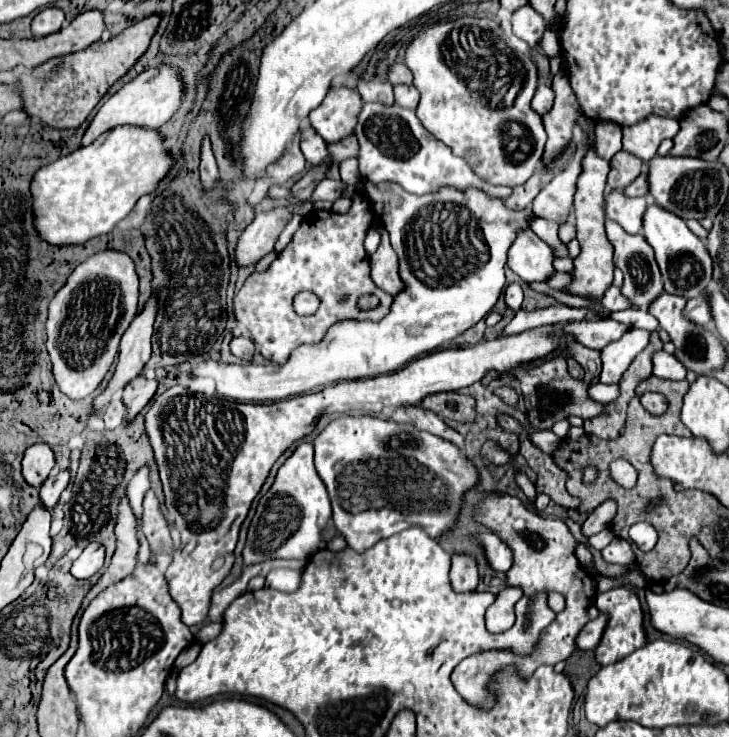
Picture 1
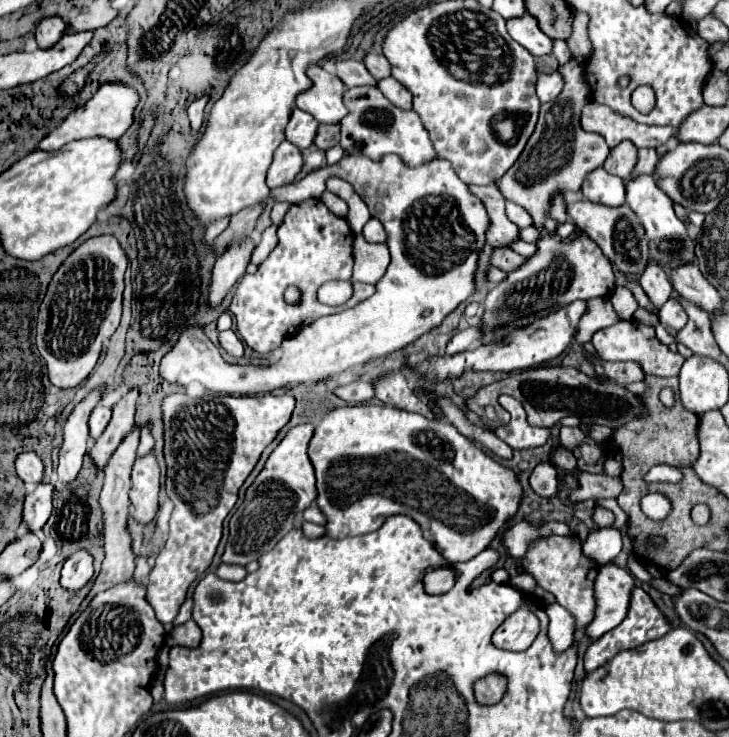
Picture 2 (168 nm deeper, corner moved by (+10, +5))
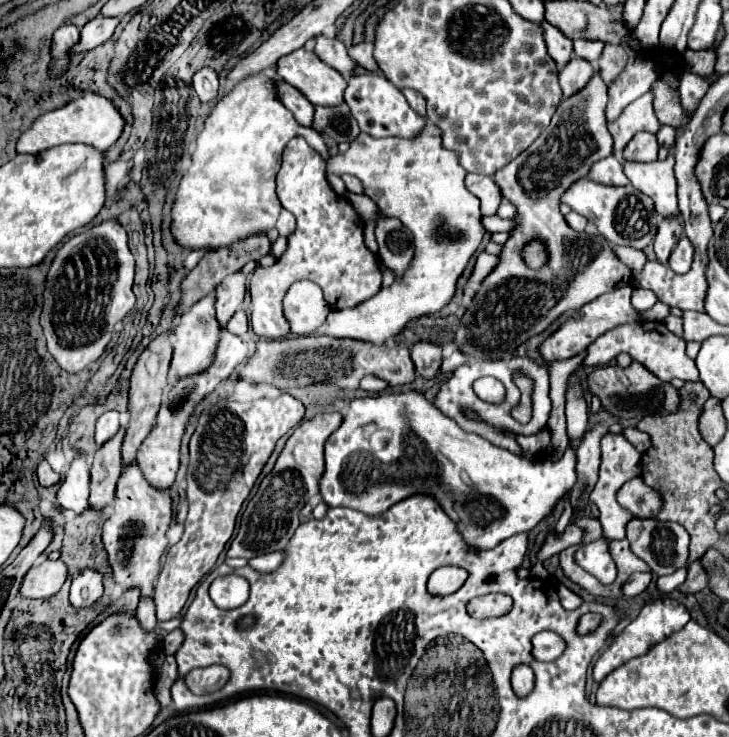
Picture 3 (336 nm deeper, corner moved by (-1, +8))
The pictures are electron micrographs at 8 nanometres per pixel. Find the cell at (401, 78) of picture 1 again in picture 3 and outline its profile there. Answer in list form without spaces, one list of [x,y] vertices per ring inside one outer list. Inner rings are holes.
[[[361,42],[361,44],[353,44],[349,50],[349,56],[355,60],[357,66],[369,70],[369,72],[377,72],[377,62],[373,58],[373,44],[371,42]]]

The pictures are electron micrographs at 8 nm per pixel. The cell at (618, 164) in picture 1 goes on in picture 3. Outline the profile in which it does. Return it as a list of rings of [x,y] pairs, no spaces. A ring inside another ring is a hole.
[[[639,132],[625,146],[623,158],[625,160],[637,160],[637,162],[653,162],[653,160],[657,160],[657,152],[659,152],[657,136],[649,134],[649,132]]]

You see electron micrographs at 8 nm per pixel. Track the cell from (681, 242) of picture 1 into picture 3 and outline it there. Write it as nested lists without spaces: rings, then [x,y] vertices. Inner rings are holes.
[[[671,154],[665,160],[655,160],[655,162],[623,160],[625,176],[629,178],[629,182],[637,190],[653,198],[655,208],[659,210],[661,216],[679,212],[673,164],[675,164],[675,159]]]

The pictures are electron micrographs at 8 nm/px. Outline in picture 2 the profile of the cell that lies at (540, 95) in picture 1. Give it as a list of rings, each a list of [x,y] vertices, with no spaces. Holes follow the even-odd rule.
[[[552,73],[552,75],[538,75],[538,83],[536,83],[536,93],[540,103],[552,101],[558,97],[562,89],[562,77],[560,73]]]

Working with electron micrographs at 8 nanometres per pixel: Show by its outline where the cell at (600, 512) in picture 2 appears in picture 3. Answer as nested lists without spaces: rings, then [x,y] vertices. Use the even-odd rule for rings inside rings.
[[[635,518],[627,524],[627,540],[631,544],[633,554],[637,554],[641,560],[647,562],[653,574],[665,576],[673,574],[679,568],[687,568],[689,562],[689,534],[687,530],[677,524],[677,522],[661,522],[661,520],[645,520],[645,518]]]

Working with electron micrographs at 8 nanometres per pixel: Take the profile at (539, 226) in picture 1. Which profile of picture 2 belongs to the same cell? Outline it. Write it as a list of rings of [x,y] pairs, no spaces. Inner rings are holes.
[[[506,201],[506,213],[508,213],[508,219],[514,221],[520,229],[530,227],[530,225],[534,223],[534,221],[532,221],[532,215],[528,215],[522,205],[516,205],[516,203],[512,203],[512,201]]]

